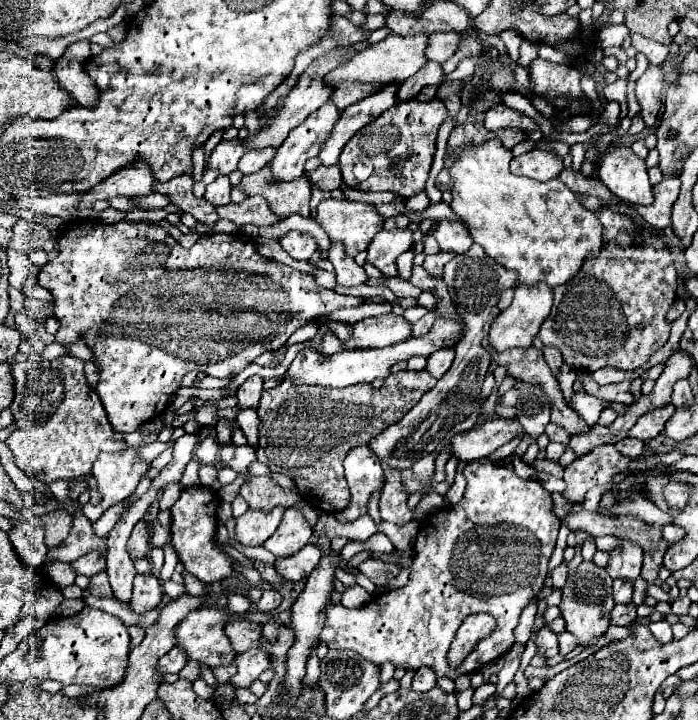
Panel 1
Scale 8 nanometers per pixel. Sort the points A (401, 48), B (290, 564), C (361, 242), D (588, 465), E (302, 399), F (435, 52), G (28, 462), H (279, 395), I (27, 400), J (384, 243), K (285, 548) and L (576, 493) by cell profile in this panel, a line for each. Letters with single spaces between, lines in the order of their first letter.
A
B
C
D L
E H
F
G I
J
K

